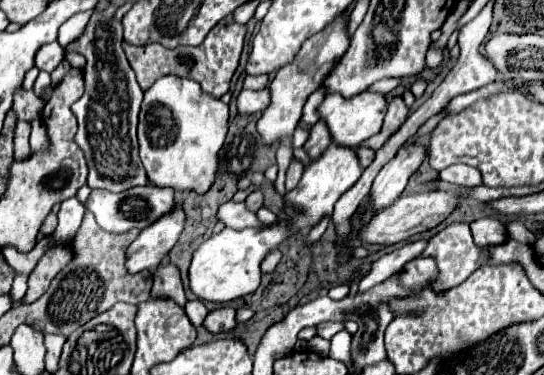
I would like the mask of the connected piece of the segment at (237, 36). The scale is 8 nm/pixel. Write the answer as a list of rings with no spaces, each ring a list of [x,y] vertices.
[[[226,16],[224,20],[220,20],[220,24],[216,24],[216,28],[212,28],[208,38],[200,46],[178,46],[174,50],[168,50],[160,44],[146,44],[146,46],[124,44],[124,52],[128,56],[132,70],[136,72],[136,80],[142,90],[148,90],[158,78],[166,74],[176,74],[182,78],[196,80],[204,92],[222,98],[228,92],[230,80],[236,72],[244,38],[246,38],[246,26],[234,22],[232,16]]]

